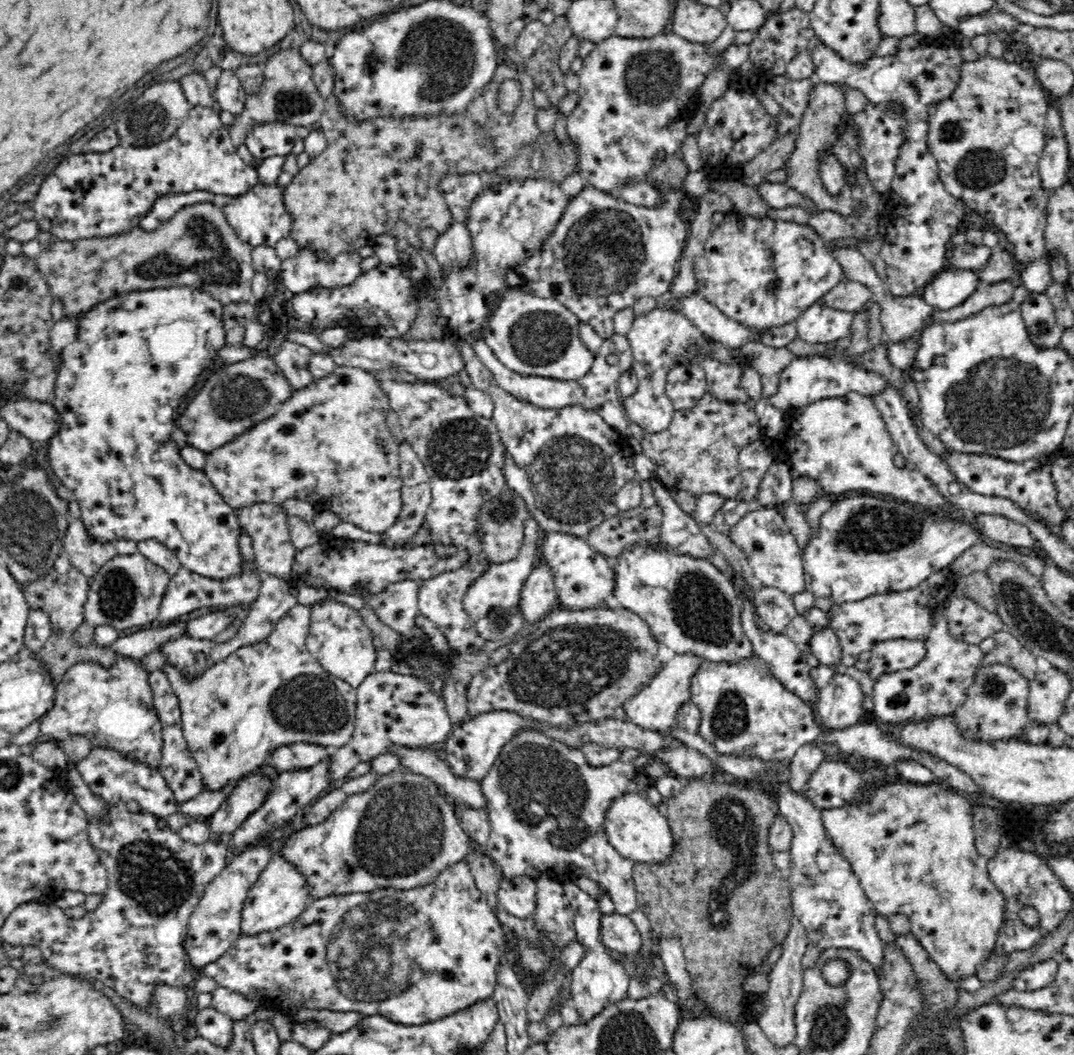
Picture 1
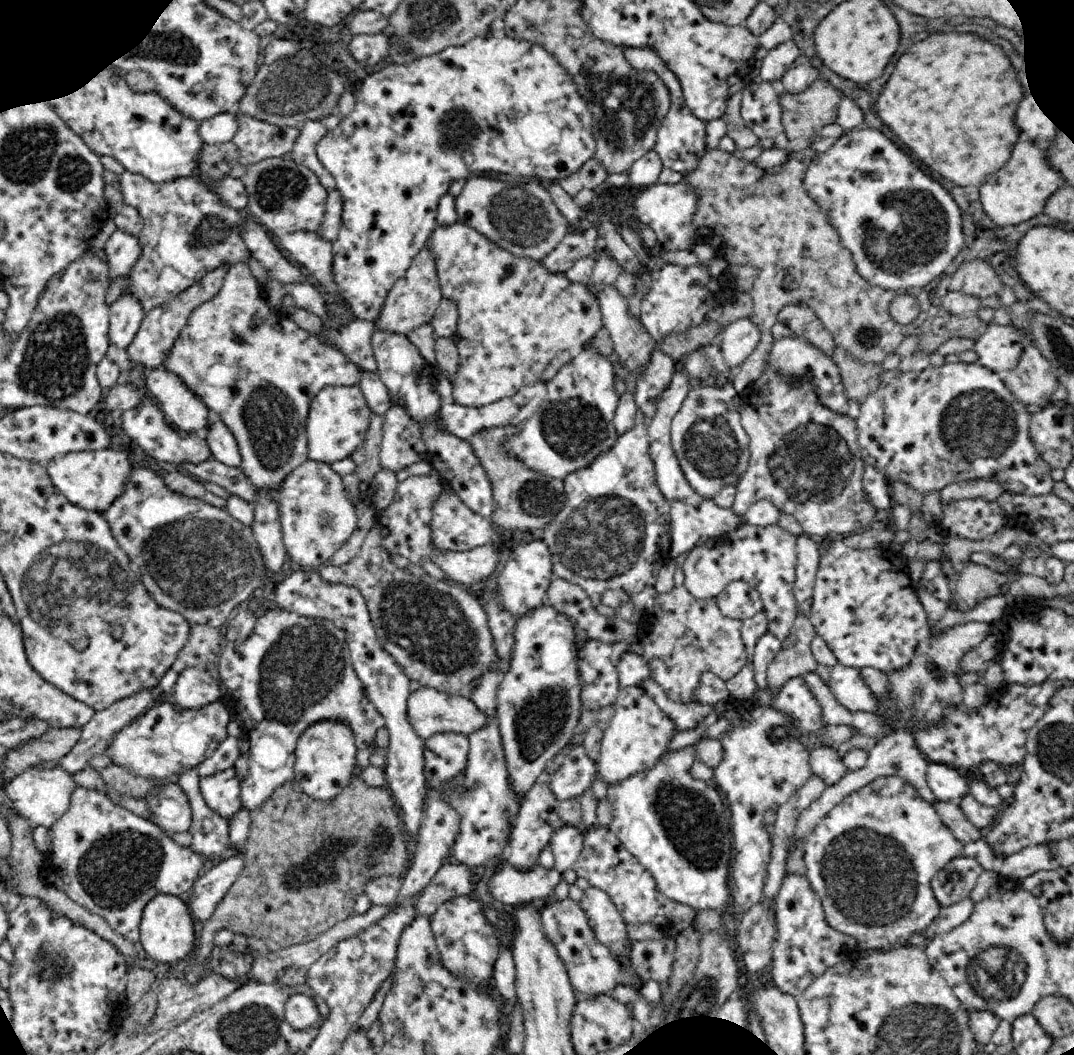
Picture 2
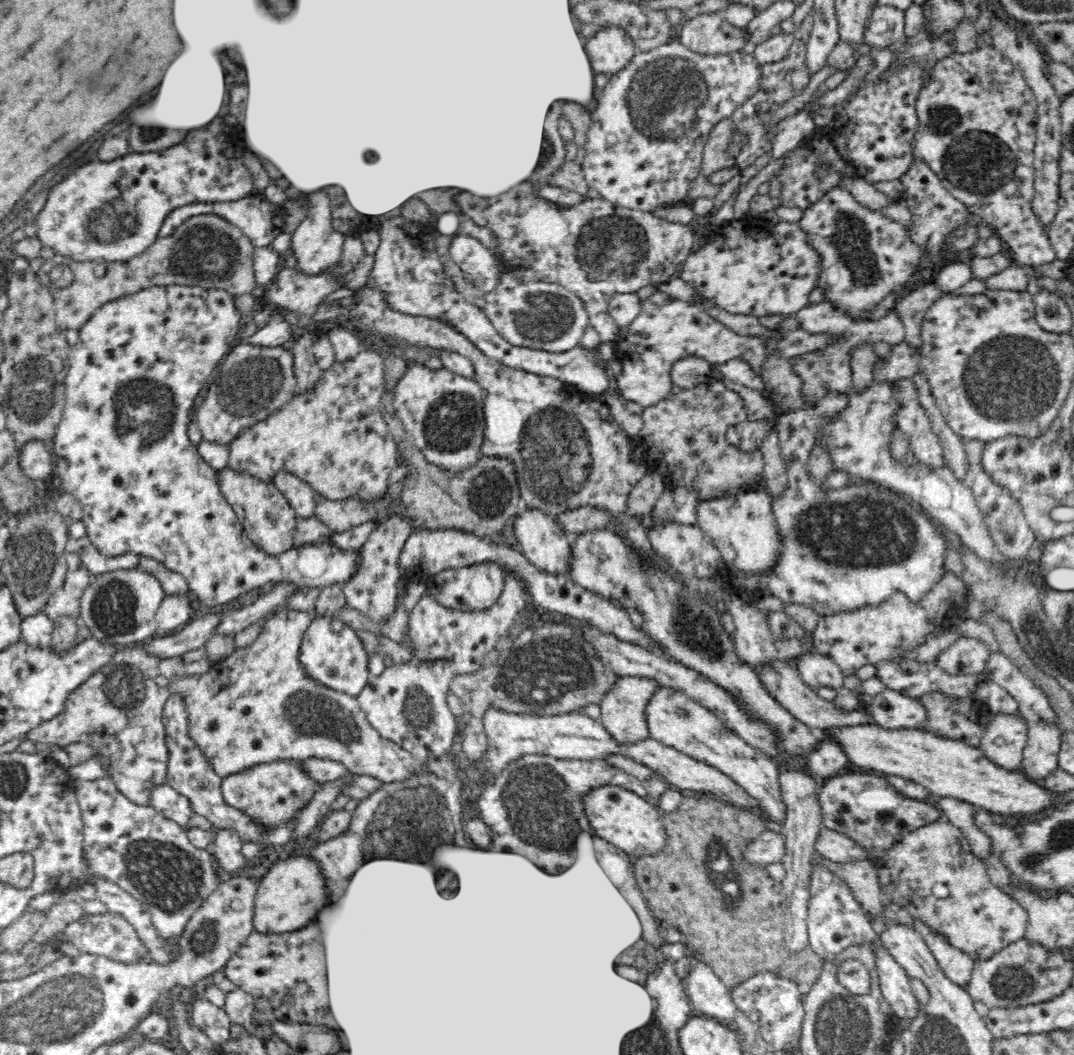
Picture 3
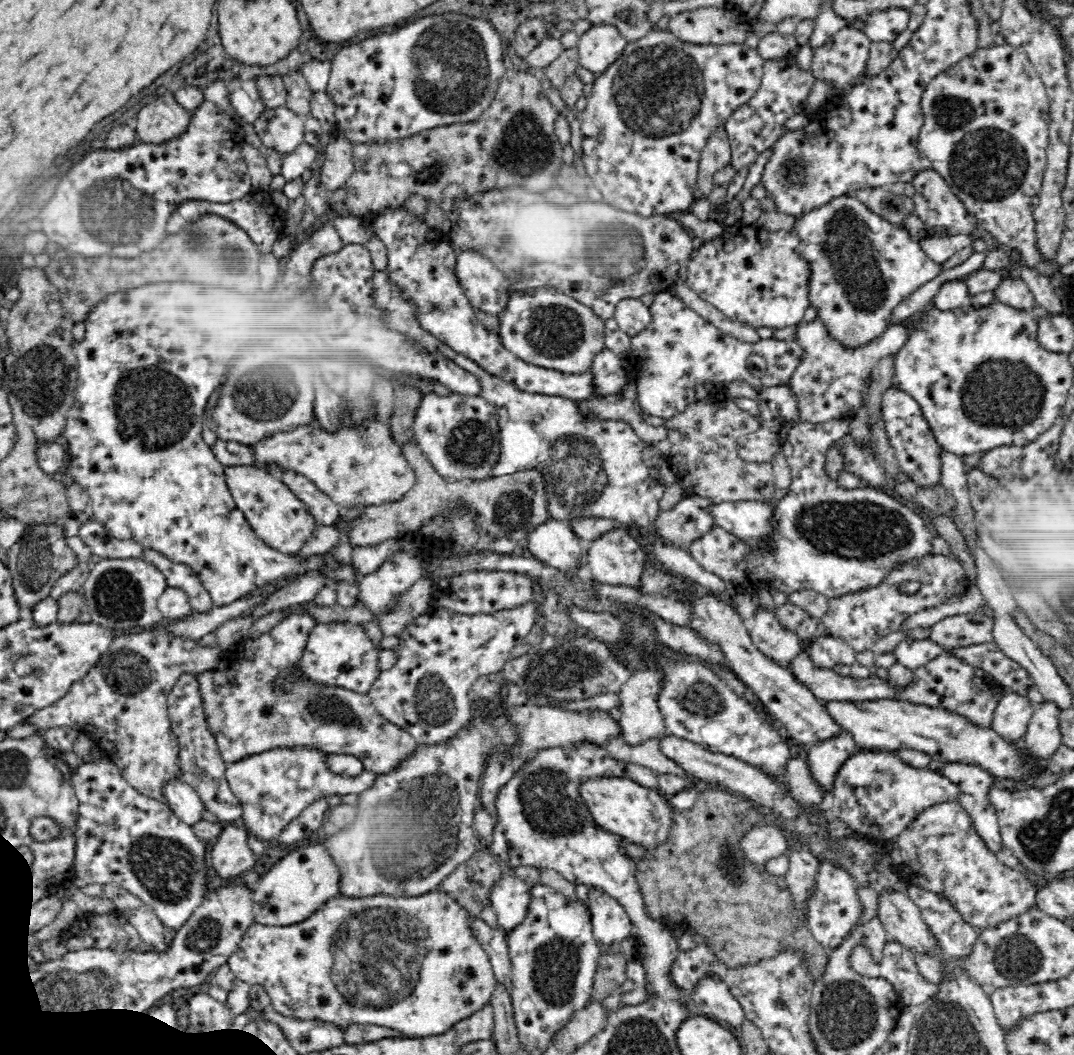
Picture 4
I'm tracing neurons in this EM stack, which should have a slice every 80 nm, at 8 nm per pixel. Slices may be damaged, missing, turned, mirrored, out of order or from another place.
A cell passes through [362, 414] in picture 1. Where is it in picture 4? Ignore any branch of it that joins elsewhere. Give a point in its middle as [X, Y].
[360, 465]

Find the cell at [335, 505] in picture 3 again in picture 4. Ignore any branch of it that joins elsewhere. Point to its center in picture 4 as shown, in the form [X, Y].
[508, 507]

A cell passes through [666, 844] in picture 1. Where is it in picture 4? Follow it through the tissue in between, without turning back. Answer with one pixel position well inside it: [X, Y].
[641, 816]

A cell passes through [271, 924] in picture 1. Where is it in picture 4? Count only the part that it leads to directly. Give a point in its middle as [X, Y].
[302, 881]

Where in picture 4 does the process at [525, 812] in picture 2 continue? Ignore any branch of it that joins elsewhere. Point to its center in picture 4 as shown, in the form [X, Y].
[827, 686]

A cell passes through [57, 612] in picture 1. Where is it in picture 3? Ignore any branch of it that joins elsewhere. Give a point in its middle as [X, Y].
[66, 601]

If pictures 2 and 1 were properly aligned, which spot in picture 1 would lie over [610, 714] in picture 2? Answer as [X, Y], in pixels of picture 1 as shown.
[734, 552]

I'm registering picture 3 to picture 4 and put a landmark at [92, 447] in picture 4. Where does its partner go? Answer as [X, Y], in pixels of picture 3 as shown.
[85, 454]

